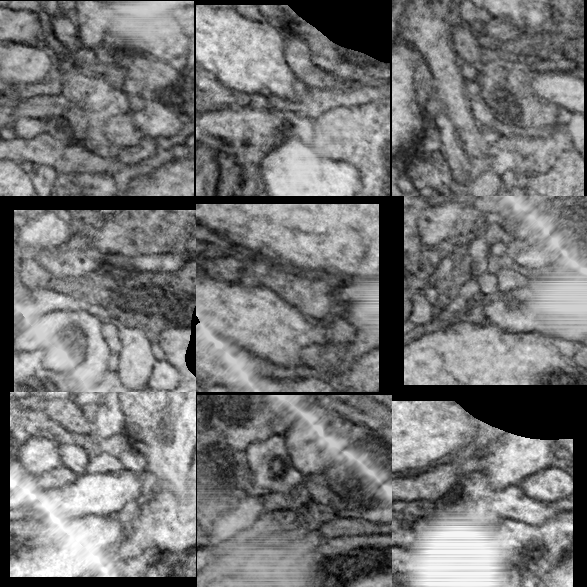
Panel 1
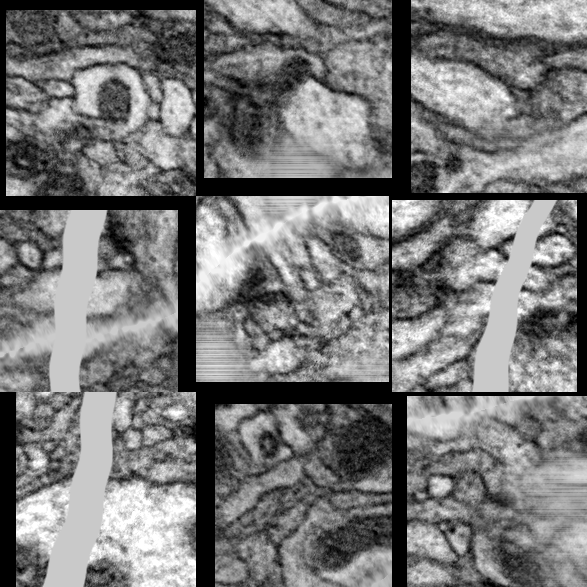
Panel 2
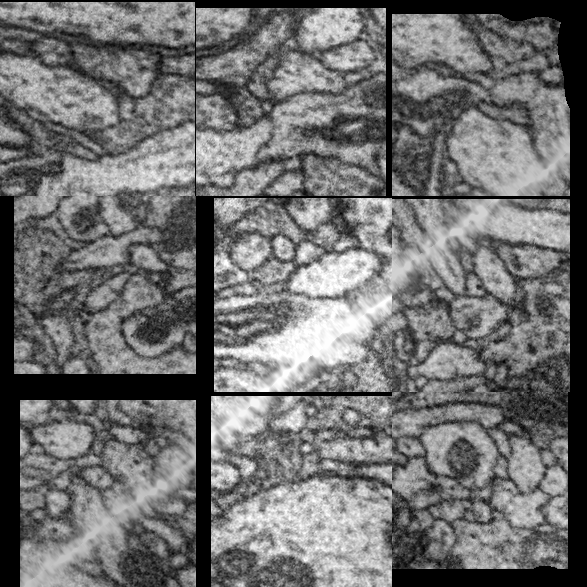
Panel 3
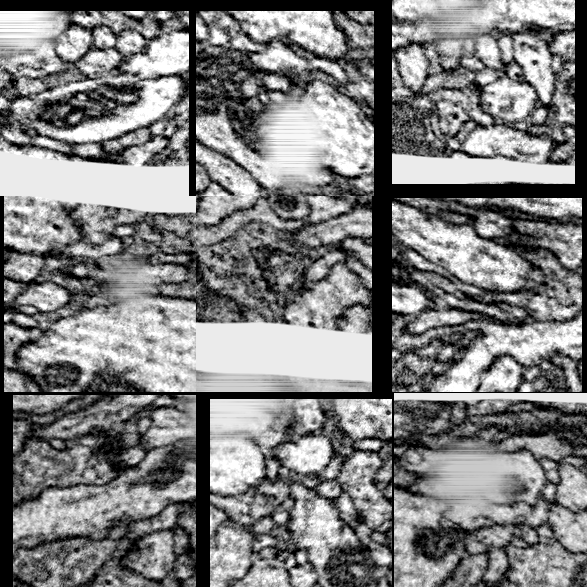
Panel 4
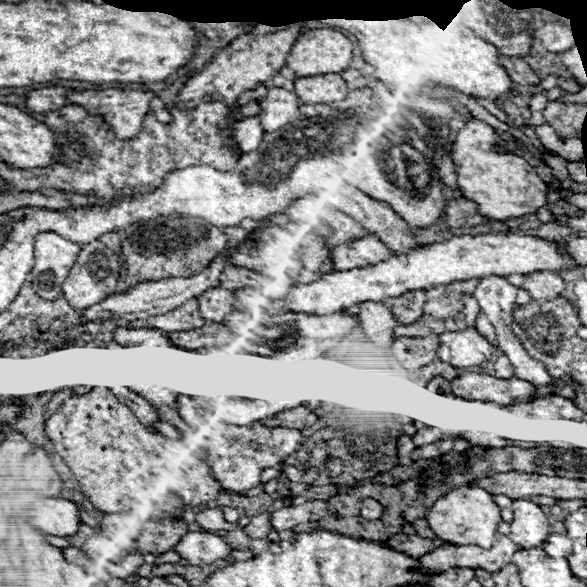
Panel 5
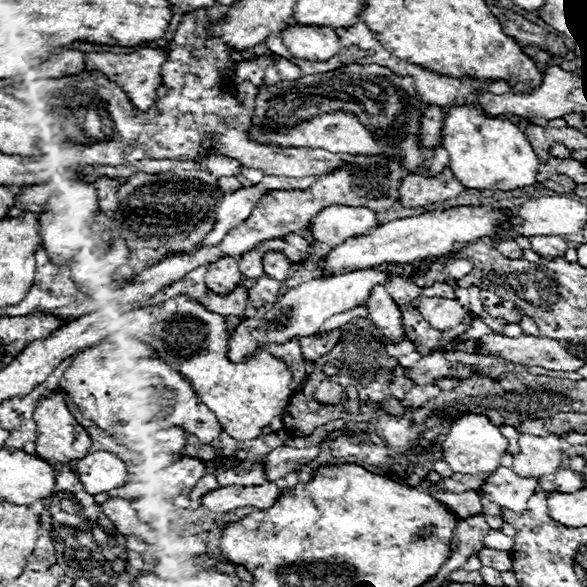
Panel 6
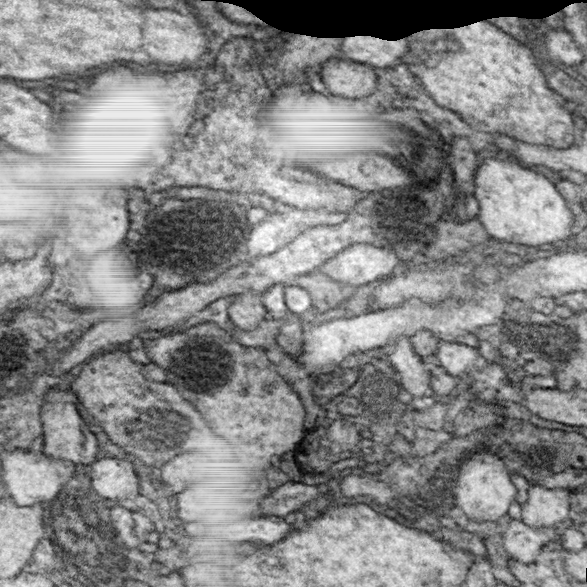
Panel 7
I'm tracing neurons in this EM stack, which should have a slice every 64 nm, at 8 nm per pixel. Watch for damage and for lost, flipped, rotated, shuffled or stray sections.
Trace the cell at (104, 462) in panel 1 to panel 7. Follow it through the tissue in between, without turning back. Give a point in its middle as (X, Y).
(298, 302)

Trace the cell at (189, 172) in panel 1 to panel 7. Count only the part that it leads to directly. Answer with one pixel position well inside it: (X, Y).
(353, 577)

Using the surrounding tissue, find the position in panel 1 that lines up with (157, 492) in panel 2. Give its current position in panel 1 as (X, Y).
(512, 339)

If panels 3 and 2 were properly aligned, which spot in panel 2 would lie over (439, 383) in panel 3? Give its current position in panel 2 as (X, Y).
(282, 377)

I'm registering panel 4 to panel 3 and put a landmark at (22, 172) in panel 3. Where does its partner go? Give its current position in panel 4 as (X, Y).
(451, 336)

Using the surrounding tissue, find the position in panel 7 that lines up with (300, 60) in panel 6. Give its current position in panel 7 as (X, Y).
(338, 97)

